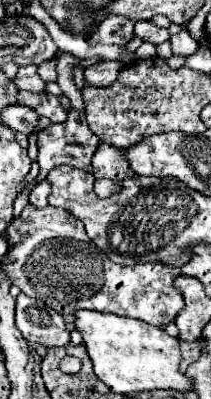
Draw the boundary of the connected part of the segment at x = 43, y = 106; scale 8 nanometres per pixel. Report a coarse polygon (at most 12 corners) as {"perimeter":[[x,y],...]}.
{"perimeter":[[20,91],[18,103],[34,107],[52,123],[62,123],[68,111],[58,97]]}

